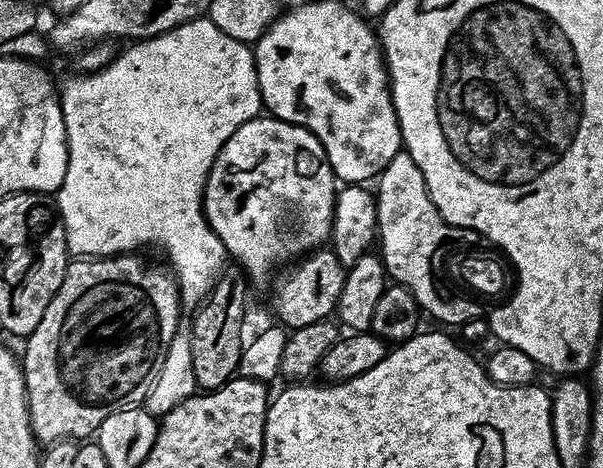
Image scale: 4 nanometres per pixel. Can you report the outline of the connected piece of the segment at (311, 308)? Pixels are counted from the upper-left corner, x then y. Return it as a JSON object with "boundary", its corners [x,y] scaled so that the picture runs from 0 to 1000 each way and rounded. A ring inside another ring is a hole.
{"boundary":[[[526,534],[506,545],[484,571],[469,583],[473,590],[466,594],[464,609],[458,615],[458,635],[451,641],[451,658],[459,675],[456,682],[478,705],[546,682],[556,669],[557,647],[567,628],[572,564],[547,534]]]}

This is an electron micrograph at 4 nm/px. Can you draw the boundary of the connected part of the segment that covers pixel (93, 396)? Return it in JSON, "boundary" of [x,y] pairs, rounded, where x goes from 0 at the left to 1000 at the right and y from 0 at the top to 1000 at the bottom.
{"boundary":[[[201,543],[171,551],[121,553],[103,594],[103,611],[96,611],[96,628],[90,628],[90,637],[83,637],[83,654],[76,654],[76,671],[70,671],[70,688],[63,688],[63,697],[45,718],[41,735],[46,737],[40,744],[40,761],[36,752],[36,784],[40,788],[40,823],[46,844],[46,891],[53,923],[68,951],[78,953],[93,940],[151,934],[158,925],[159,912],[197,872],[237,865],[249,825],[262,808],[262,791],[269,791],[269,774],[282,748],[282,731],[300,699],[299,658],[302,660],[302,643],[299,618],[287,583],[270,562],[267,562],[269,566],[257,564],[255,558],[237,556],[232,547],[237,545]]]}

